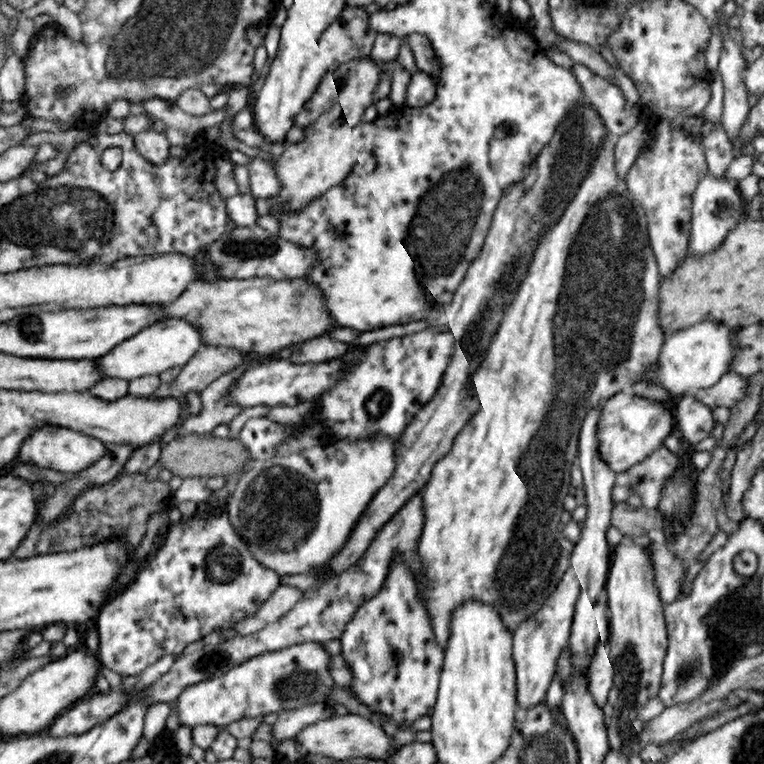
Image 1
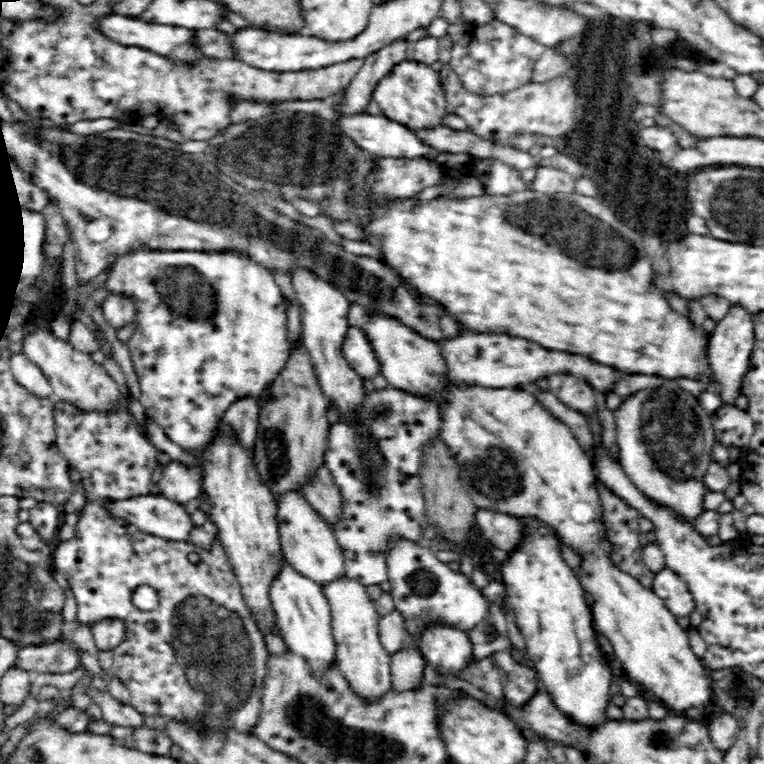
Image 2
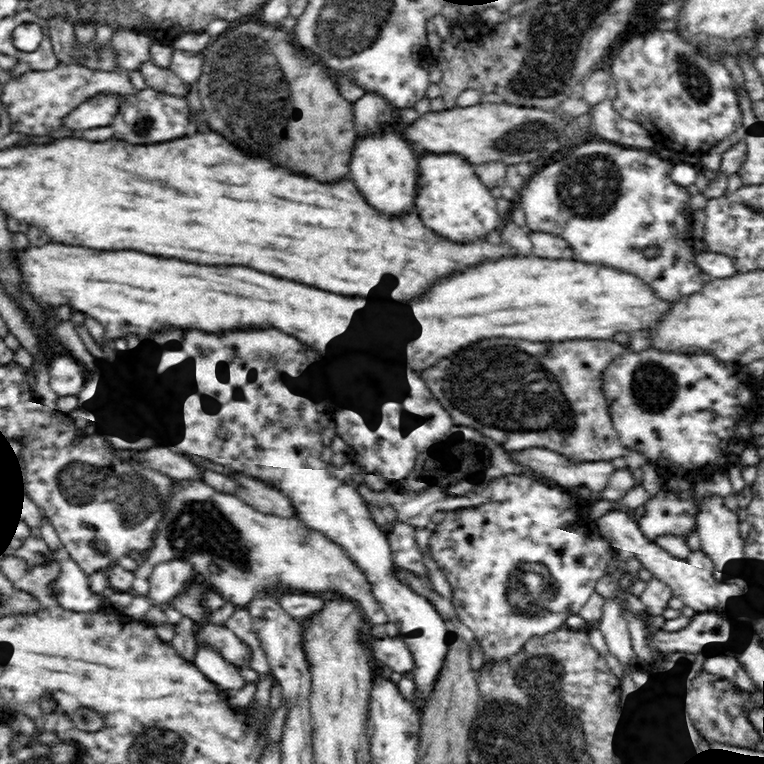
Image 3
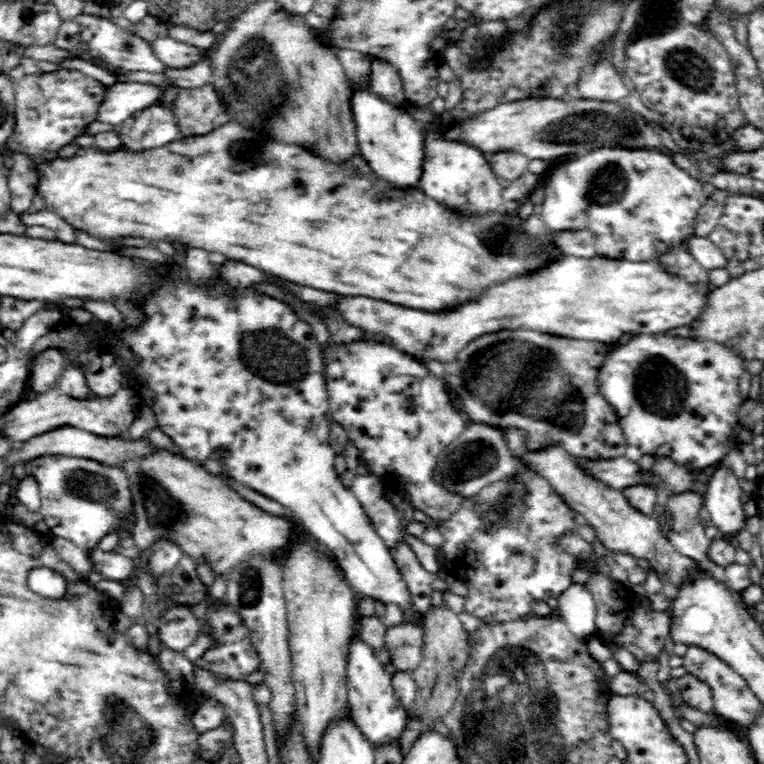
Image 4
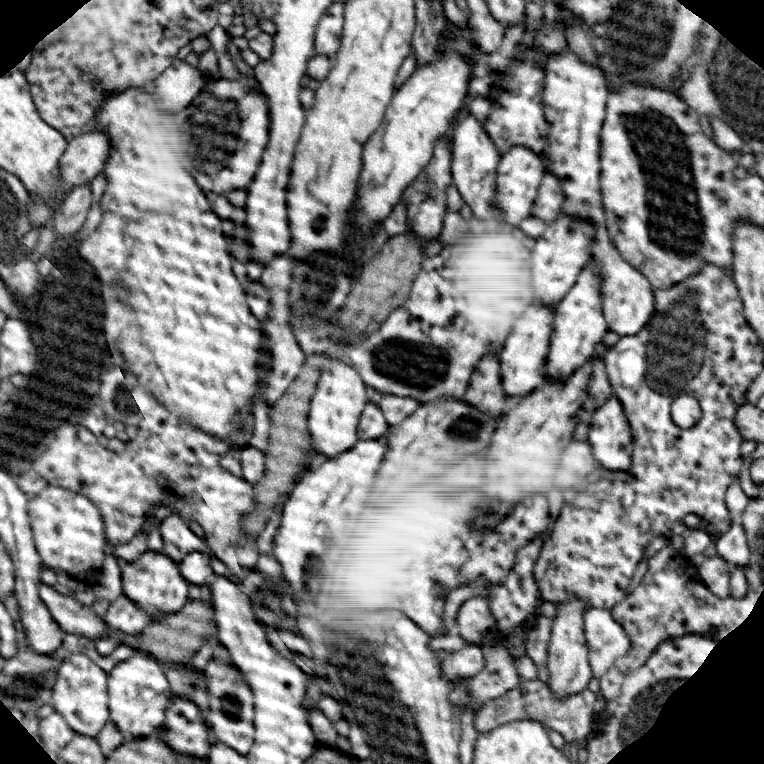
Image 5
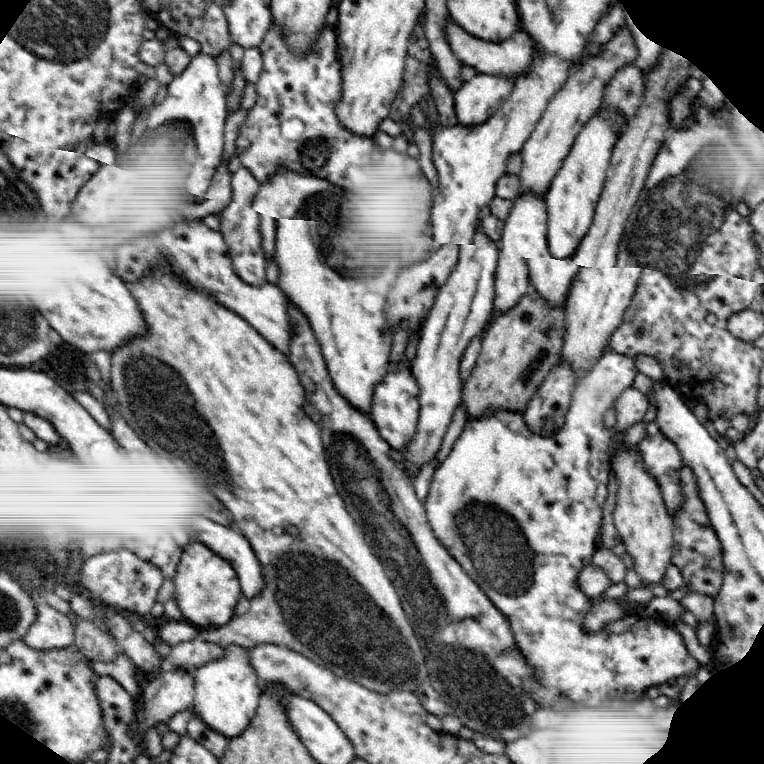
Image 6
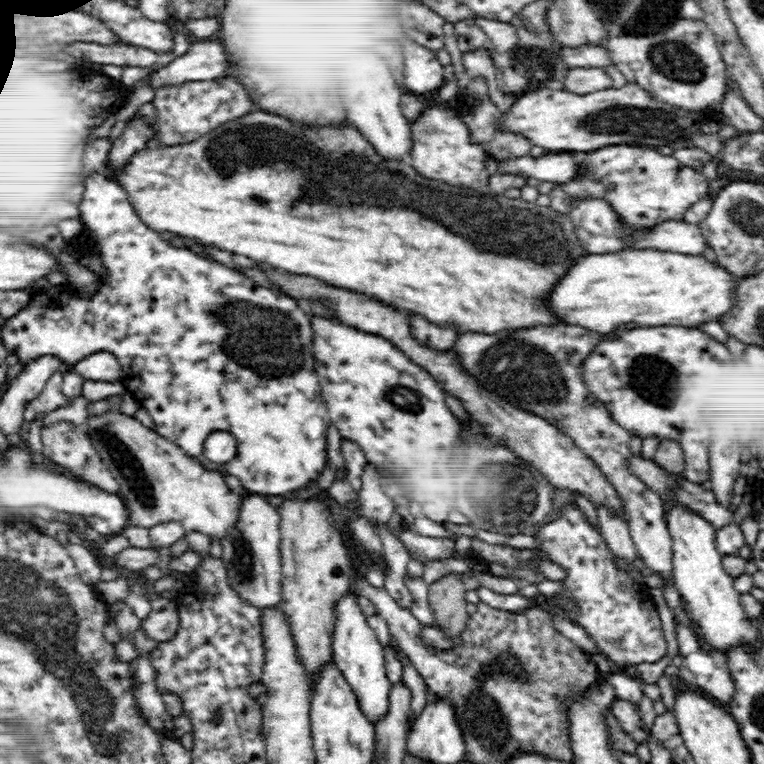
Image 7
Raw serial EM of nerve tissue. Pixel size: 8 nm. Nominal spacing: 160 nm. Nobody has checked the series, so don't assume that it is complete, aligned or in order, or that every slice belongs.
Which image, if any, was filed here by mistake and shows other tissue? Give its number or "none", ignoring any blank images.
none

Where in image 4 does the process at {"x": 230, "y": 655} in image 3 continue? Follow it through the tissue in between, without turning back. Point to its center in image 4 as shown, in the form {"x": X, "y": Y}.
{"x": 179, "y": 628}

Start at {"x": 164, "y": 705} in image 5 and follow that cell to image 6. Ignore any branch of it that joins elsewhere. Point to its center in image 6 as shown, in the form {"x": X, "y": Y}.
{"x": 226, "y": 697}

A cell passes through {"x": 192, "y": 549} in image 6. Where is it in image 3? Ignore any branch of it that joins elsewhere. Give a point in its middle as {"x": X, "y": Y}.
{"x": 453, "y": 203}

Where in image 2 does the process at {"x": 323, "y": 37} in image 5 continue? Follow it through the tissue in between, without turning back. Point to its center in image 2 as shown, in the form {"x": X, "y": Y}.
{"x": 674, "y": 593}

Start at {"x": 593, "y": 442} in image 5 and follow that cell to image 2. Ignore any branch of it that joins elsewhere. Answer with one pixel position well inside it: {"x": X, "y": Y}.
{"x": 156, "y": 515}

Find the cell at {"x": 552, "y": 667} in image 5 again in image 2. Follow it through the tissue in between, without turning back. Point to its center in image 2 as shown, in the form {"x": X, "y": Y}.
{"x": 75, "y": 378}

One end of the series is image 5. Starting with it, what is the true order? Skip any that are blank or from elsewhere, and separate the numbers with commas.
5, 2, 6, 1, 7, 4, 3

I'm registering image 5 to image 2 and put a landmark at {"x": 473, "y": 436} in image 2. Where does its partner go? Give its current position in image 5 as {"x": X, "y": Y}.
{"x": 354, "y": 267}

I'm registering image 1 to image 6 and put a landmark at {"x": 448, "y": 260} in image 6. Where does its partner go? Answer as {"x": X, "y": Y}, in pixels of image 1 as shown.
{"x": 254, "y": 417}

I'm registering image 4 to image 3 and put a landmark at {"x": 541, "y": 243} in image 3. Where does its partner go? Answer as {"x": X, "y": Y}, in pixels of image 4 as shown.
{"x": 553, "y": 246}

